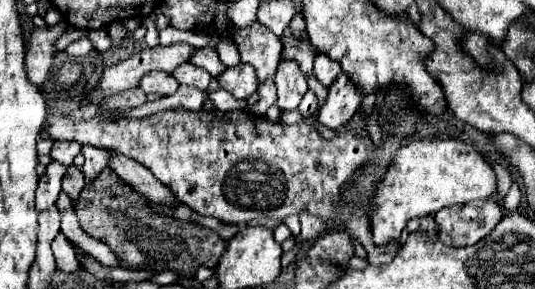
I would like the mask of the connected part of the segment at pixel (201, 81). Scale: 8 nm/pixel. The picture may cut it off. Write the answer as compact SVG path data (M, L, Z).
M182 65L182 69L176 69L174 71L174 77L184 83L184 85L190 85L190 87L196 87L196 89L202 89L206 91L208 85L210 85L210 75L206 73L206 69L202 67L196 67L196 65Z

